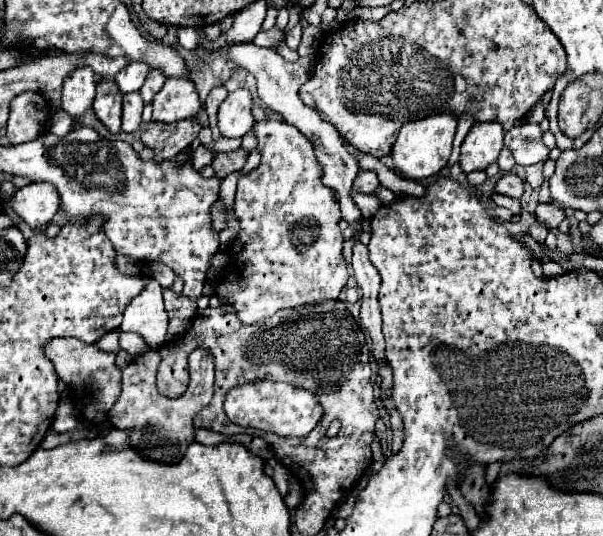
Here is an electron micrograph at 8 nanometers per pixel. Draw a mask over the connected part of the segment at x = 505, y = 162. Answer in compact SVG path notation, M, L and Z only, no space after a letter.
M502 148L500 156L498 156L498 166L500 166L500 170L502 170L502 172L510 172L510 170L516 166L514 156L512 156L510 148Z

